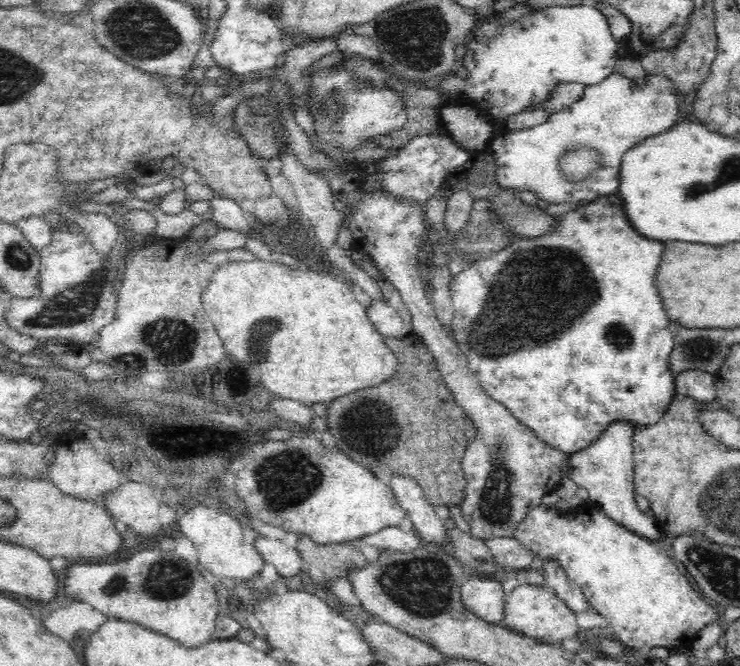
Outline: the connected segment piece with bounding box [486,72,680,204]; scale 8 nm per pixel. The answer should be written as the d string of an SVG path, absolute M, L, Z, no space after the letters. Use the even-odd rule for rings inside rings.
M614 72L598 84L585 86L584 94L578 102L558 113L552 113L545 123L515 131L505 127L498 129L486 146L496 165L495 181L502 188L510 188L515 192L530 190L536 194L536 201L546 200L549 204L591 203L597 198L616 193L620 186L619 171L626 150L640 144L646 137L670 130L677 123L680 113L678 90L669 78L646 73L645 80L640 87L631 86L631 78Z

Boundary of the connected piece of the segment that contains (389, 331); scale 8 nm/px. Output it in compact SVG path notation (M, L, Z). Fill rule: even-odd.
M384 297L371 299L366 312L372 325L385 337L404 338L413 334L413 324L406 323Z

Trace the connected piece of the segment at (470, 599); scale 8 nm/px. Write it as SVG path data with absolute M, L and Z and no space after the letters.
M471 575L461 586L461 599L466 610L489 624L503 622L505 597L501 583L492 576L480 578Z

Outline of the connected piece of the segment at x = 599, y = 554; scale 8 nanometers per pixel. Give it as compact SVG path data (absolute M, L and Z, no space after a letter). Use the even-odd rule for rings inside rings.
M588 499L576 510L562 513L546 504L537 506L522 520L513 537L538 558L557 562L566 571L568 578L582 589L586 600L607 620L606 626L612 630L613 637L632 648L663 646L669 650L678 650L691 647L705 626L721 618L718 610L693 590L688 578L678 570L676 560L670 558L668 551L662 547L661 541L646 540L618 525L600 511L600 506Z

